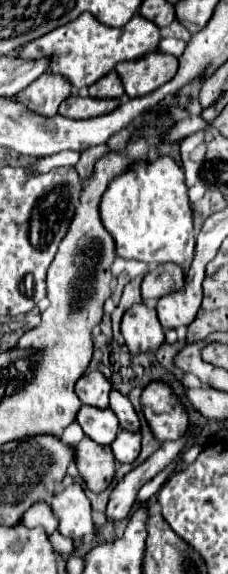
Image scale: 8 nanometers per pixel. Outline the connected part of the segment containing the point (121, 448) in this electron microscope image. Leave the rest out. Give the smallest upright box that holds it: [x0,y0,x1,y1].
[110,430,140,462]

